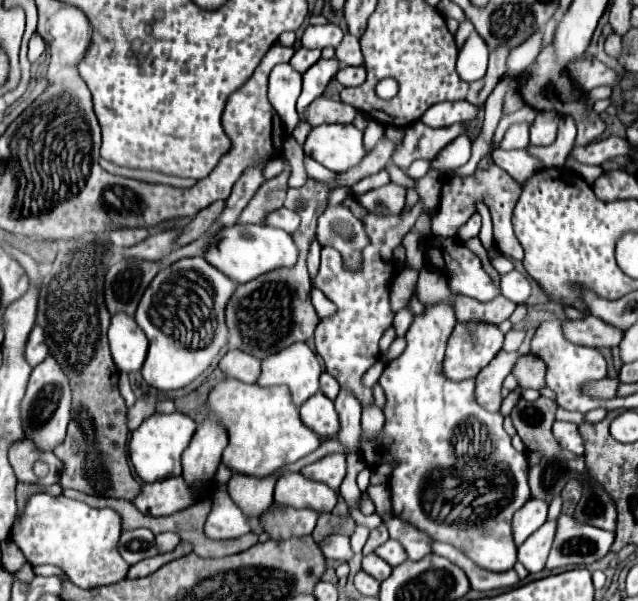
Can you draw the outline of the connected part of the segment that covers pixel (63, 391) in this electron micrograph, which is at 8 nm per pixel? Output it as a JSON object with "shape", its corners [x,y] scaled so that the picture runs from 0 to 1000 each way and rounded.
{"shape":[[[77,592],[61,609],[52,612],[39,662],[33,669],[33,702],[36,702],[39,729],[52,732],[58,749],[83,752],[102,732],[102,719],[108,705],[108,682],[111,682],[108,636],[102,636],[102,622],[96,622],[96,612]]]}

